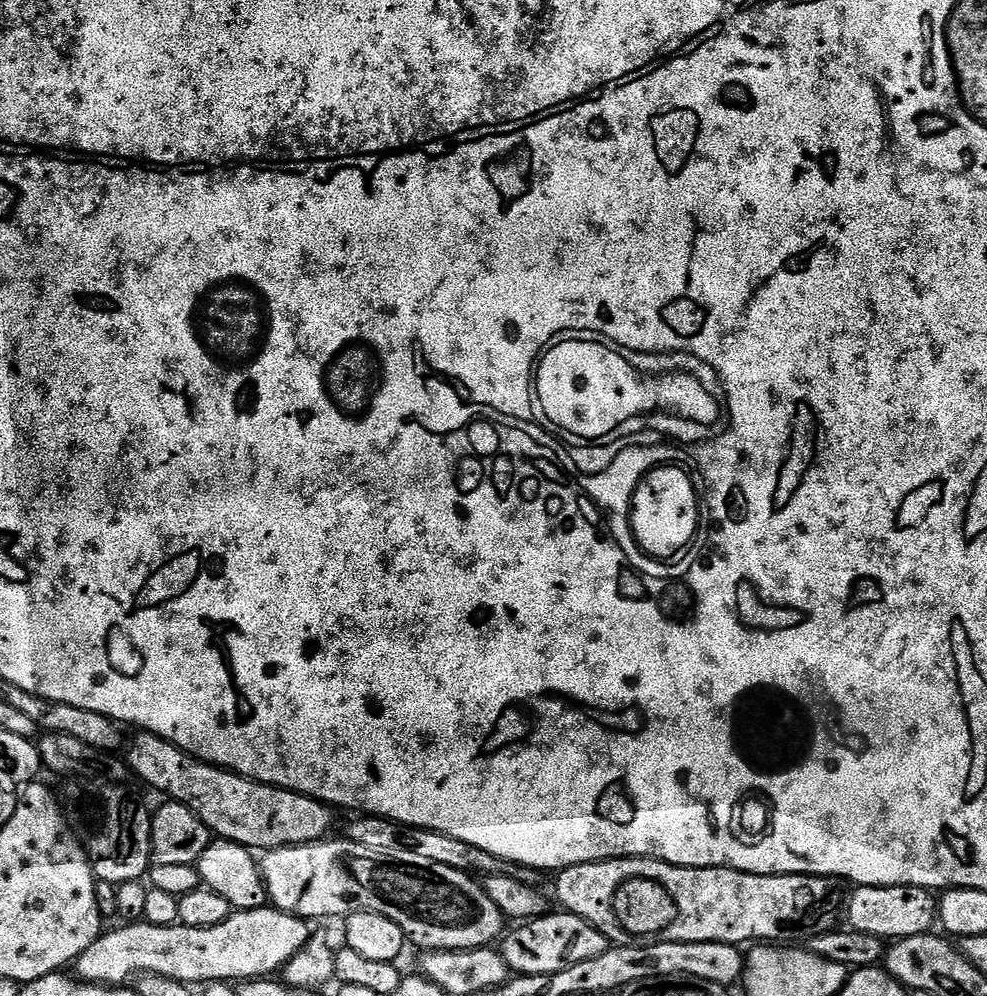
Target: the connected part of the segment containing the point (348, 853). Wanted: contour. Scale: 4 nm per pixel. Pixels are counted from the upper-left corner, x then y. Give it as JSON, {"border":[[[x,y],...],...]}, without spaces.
{"border":[[[347,838],[332,839],[300,844],[296,848],[274,848],[263,853],[260,870],[264,873],[271,907],[309,922],[320,920],[323,916],[347,918],[356,912],[382,914],[390,918],[390,922],[398,922],[405,937],[411,943],[413,940],[417,949],[430,952],[486,948],[501,939],[506,917],[498,906],[494,906],[490,894],[486,894],[483,883],[475,875],[450,866],[438,866],[438,862],[429,862],[427,858],[415,854],[386,854],[386,850],[366,850],[366,846],[358,846]]]}

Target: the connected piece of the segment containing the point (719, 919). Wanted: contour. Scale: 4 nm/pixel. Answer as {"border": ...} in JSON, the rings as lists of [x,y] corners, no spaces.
{"border":[[[621,858],[619,860],[599,860],[593,864],[575,864],[569,868],[559,869],[556,876],[556,900],[561,909],[597,928],[606,934],[609,942],[616,946],[626,948],[641,948],[646,946],[640,938],[628,936],[626,932],[619,932],[617,924],[612,919],[612,906],[616,884],[626,876],[656,877],[664,885],[676,892],[676,900],[680,900],[680,924],[668,932],[668,942],[722,942],[744,946],[747,940],[752,942],[780,942],[784,931],[804,932],[815,934],[835,929],[836,911],[841,911],[842,896],[840,900],[841,885],[835,879],[826,876],[755,876],[749,872],[739,872],[733,868],[683,868],[668,864],[664,860],[651,858]]]}

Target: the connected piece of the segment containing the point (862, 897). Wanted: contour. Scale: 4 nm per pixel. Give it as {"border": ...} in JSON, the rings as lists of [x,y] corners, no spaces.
{"border":[[[912,884],[890,886],[889,888],[869,888],[856,886],[851,889],[852,897],[847,897],[847,927],[854,932],[874,934],[888,942],[905,940],[911,936],[923,936],[933,931],[938,920],[938,900],[929,889],[915,888]]]}

